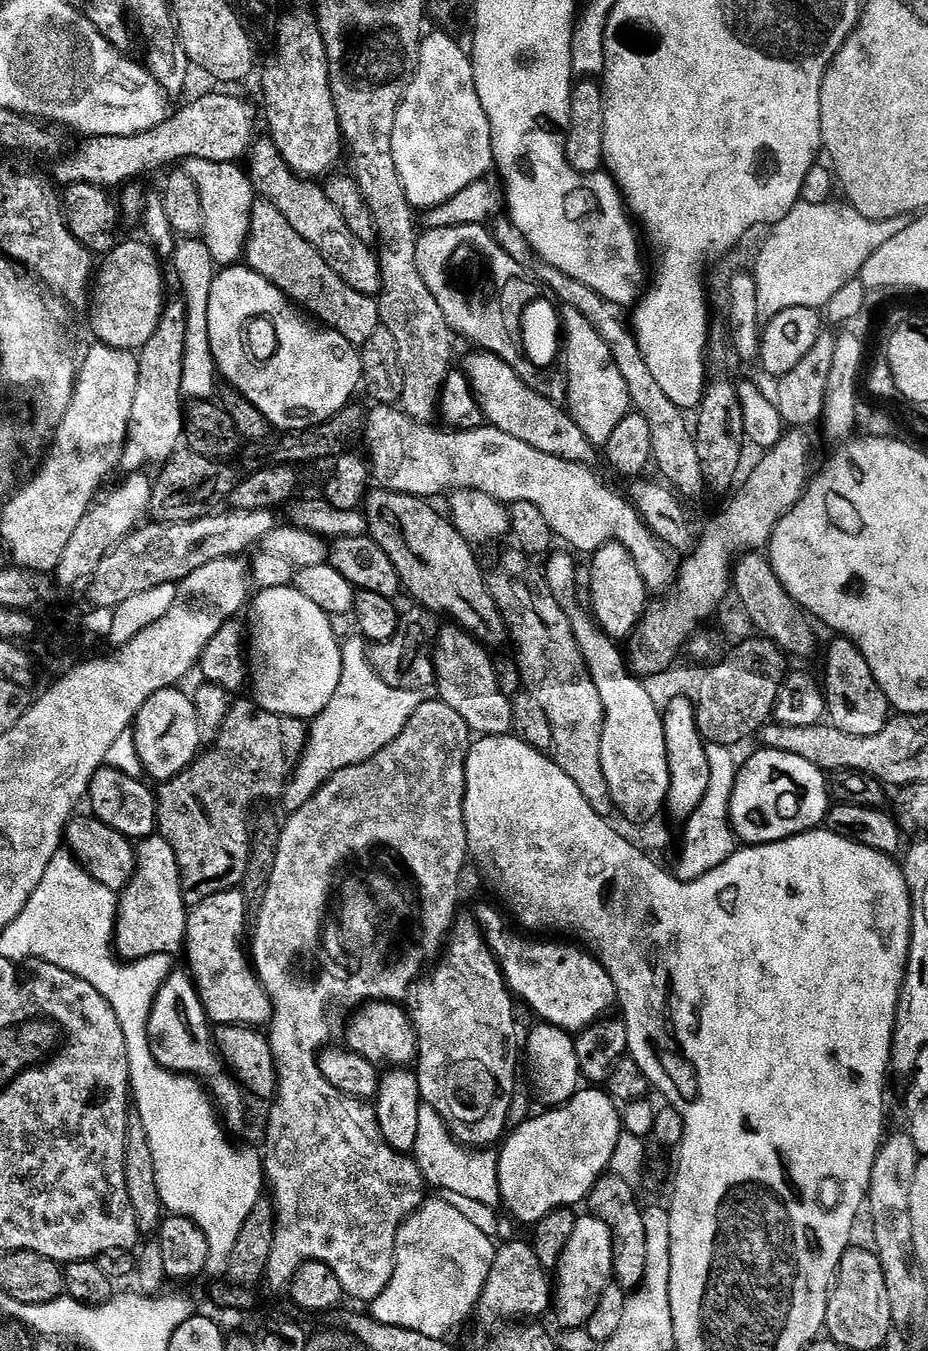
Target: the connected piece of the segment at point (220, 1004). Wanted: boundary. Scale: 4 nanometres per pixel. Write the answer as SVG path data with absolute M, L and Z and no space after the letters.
M203 900L188 912L188 930L186 953L192 963L199 991L202 993L207 1014L220 1026L264 1026L272 1017L272 1002L268 996L260 996L262 988L256 988L256 982L248 980L250 968L244 972L240 968L240 955L245 953L242 948L236 952L236 916L232 912L220 912L216 904L205 904Z

